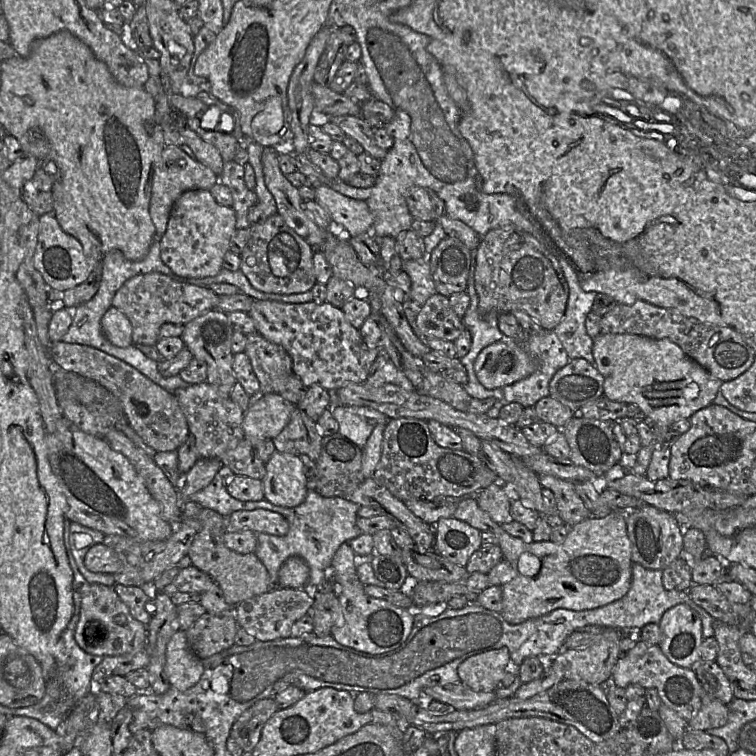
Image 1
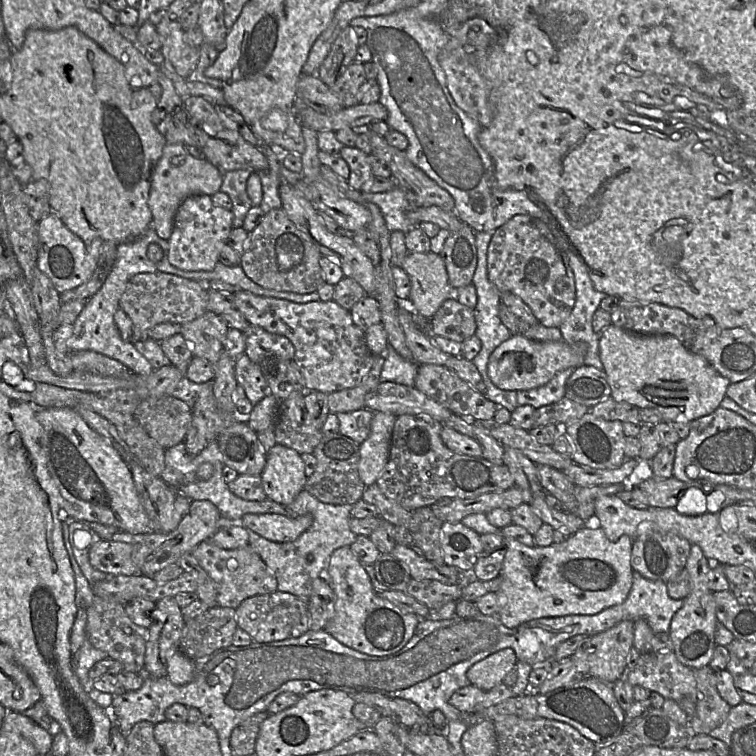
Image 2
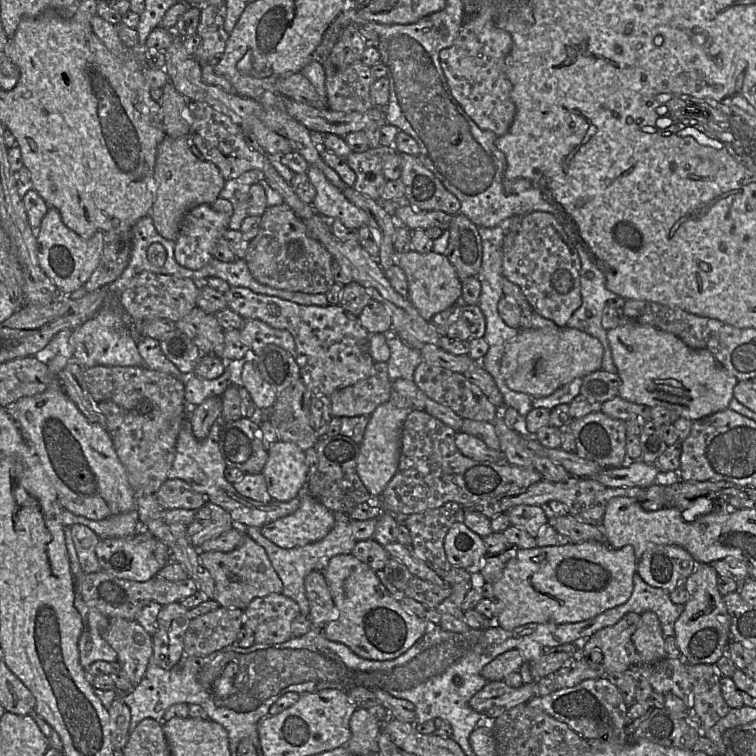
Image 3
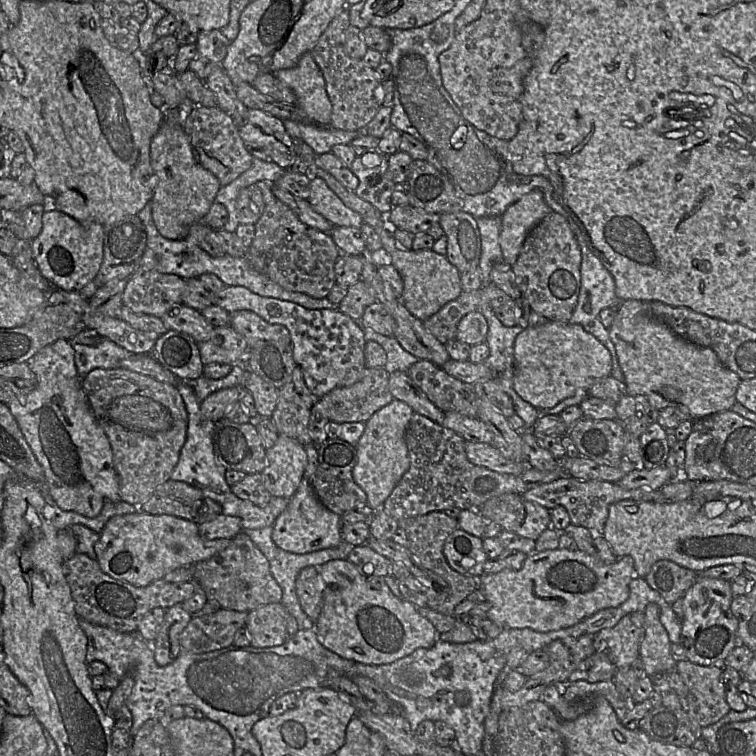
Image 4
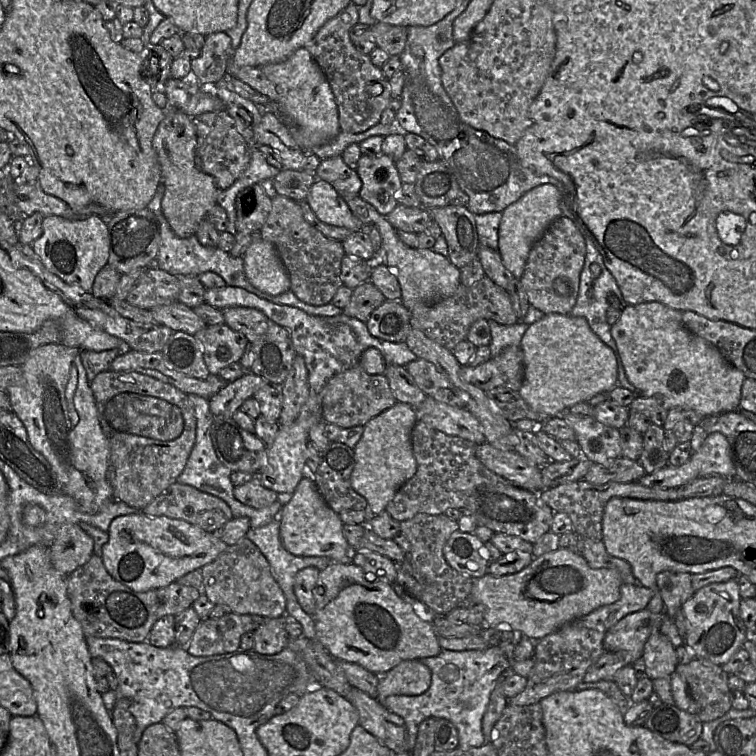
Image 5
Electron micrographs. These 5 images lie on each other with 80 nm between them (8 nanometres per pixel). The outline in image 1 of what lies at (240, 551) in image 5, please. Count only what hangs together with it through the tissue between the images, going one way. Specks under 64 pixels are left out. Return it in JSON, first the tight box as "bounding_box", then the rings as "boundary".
{"bounding_box":[189,508,277,607],"boundary":[[[202,508],[198,513],[198,520],[201,523],[201,529],[190,546],[189,559],[193,566],[208,574],[216,582],[230,607],[236,607],[249,598],[277,587],[255,553],[239,554],[224,544],[224,534],[228,530],[227,518],[212,509]]]}

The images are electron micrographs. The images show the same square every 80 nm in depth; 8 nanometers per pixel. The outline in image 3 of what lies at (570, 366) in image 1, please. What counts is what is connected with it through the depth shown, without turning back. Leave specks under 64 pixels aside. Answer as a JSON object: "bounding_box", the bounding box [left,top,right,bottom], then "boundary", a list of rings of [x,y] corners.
{"bounding_box":[580,369,620,403],"boundary":[[[602,369],[581,378],[580,394],[589,402],[604,403],[619,393],[620,378]]]}

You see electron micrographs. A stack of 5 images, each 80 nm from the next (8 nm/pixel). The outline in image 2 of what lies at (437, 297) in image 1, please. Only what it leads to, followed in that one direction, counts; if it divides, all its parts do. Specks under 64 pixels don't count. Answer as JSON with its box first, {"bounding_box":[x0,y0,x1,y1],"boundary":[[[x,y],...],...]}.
{"bounding_box":[429,298,475,343],"boundary":[[[455,298],[443,302],[429,319],[429,332],[436,336],[462,343],[475,335],[474,309],[461,304]]]}

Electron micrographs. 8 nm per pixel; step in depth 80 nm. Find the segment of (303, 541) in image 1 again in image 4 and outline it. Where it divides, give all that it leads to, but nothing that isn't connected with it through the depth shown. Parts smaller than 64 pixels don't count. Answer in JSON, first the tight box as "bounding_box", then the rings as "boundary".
{"bounding_box":[242,526,355,630],"boundary":[[[268,526],[262,529],[245,529],[242,530],[242,532],[245,532],[250,537],[253,543],[260,549],[260,551],[267,558],[270,564],[271,573],[283,591],[281,603],[285,606],[290,615],[293,616],[300,624],[300,630],[301,629],[308,630],[310,628],[315,628],[315,623],[311,621],[311,619],[303,611],[300,605],[296,592],[296,579],[300,571],[305,567],[308,566],[321,567],[325,563],[336,559],[348,560],[350,547],[355,547],[355,546],[351,546],[346,542],[342,541],[335,548],[327,548],[305,554],[295,554],[281,549],[274,543],[274,541],[272,540],[273,526]]]}

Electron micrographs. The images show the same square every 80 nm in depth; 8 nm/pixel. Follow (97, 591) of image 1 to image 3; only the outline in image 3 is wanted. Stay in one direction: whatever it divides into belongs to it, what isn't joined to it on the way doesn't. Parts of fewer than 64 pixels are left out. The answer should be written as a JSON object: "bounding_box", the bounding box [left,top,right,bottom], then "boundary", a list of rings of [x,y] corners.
{"bounding_box":[102,617,152,686],"boundary":[[[115,617],[102,637],[116,651],[119,669],[137,686],[151,662],[152,636],[136,620]]]}

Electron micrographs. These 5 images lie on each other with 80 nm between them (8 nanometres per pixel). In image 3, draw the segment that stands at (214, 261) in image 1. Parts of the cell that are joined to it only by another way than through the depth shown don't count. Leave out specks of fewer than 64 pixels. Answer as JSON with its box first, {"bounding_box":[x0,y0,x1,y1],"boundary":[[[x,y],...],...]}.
{"bounding_box":[174,204,230,270],"boundary":[[[200,204],[184,216],[177,239],[175,240],[174,256],[183,267],[198,270],[206,266],[213,256],[213,248],[219,238],[229,228],[230,217],[213,209],[209,204]]]}

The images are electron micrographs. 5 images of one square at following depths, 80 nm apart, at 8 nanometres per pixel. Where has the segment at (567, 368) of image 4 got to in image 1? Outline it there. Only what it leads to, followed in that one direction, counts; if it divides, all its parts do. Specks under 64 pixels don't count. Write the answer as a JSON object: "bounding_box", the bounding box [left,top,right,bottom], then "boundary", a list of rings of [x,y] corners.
{"bounding_box":[474,340,538,388],"boundary":[[[500,340],[481,350],[474,362],[478,381],[486,388],[501,388],[531,375],[538,362],[513,340]]]}

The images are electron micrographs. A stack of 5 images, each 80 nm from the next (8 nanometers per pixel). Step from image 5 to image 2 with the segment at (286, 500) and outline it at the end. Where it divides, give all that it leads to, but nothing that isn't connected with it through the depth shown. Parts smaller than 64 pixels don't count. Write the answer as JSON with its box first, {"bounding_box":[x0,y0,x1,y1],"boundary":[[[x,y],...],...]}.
{"bounding_box":[240,514,313,543],"boundary":[[[245,514],[240,524],[260,536],[277,543],[295,541],[308,530],[313,523],[313,516],[305,514],[296,518],[279,514]]]}

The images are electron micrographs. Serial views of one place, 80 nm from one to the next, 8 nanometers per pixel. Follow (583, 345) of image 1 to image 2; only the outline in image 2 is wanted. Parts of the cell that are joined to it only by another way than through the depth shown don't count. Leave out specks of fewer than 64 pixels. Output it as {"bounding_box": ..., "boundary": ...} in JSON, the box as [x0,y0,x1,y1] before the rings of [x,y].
{"bounding_box":[559,234,607,371],"boundary":[[[565,234],[565,236],[566,236],[566,239],[567,239],[567,241],[568,241],[568,243],[569,243],[569,248],[568,248],[568,249],[567,249],[567,256],[568,256],[568,260],[569,260],[569,264],[570,264],[570,266],[571,266],[571,268],[572,268],[572,270],[573,270],[573,273],[574,273],[574,278],[575,278],[575,288],[576,288],[576,301],[575,301],[575,305],[574,305],[574,307],[573,307],[573,309],[572,309],[572,311],[571,311],[571,314],[570,314],[570,315],[569,315],[569,317],[568,317],[568,318],[567,318],[567,319],[566,319],[566,320],[565,320],[565,321],[564,321],[564,322],[563,322],[563,323],[562,323],[562,324],[561,324],[561,325],[560,325],[560,326],[559,326],[559,329],[560,329],[560,331],[561,331],[561,334],[562,334],[562,336],[563,336],[563,338],[564,338],[564,341],[566,341],[566,342],[567,342],[567,343],[569,343],[569,344],[574,344],[574,343],[577,343],[577,342],[584,342],[584,343],[585,343],[585,344],[586,344],[586,345],[587,345],[587,350],[586,350],[586,354],[585,354],[585,357],[584,357],[584,364],[586,364],[586,365],[592,365],[592,366],[594,366],[594,367],[596,367],[596,368],[598,368],[598,369],[600,369],[600,370],[602,370],[602,371],[603,371],[603,370],[604,370],[604,369],[603,369],[603,364],[602,364],[602,362],[601,362],[601,359],[600,359],[600,354],[599,354],[599,339],[600,339],[600,336],[599,336],[599,333],[596,333],[596,332],[595,332],[595,331],[594,331],[594,330],[593,330],[593,327],[592,327],[592,318],[593,318],[593,315],[594,315],[594,313],[595,313],[595,311],[596,311],[596,310],[597,310],[597,309],[599,309],[599,305],[600,305],[600,302],[601,302],[601,300],[602,300],[602,299],[603,299],[603,298],[605,298],[605,297],[606,297],[606,295],[607,295],[607,294],[605,294],[605,293],[603,293],[603,292],[600,292],[600,291],[597,291],[597,290],[596,290],[596,289],[595,289],[595,288],[594,288],[594,285],[593,285],[593,283],[592,283],[592,280],[591,280],[591,278],[590,278],[590,276],[589,276],[589,272],[588,272],[588,268],[587,268],[587,266],[586,266],[586,264],[585,264],[585,263],[584,263],[584,261],[583,261],[583,260],[582,260],[582,258],[581,258],[581,256],[580,256],[580,255],[579,255],[579,253],[578,253],[578,251],[577,251],[577,250],[576,250],[576,249],[575,249],[575,248],[574,248],[574,247],[573,247],[573,246],[572,246],[572,245],[571,245],[571,244],[570,244],[570,242],[569,242],[569,240],[568,240],[568,238],[567,238],[567,235],[566,235],[566,234]]]}

